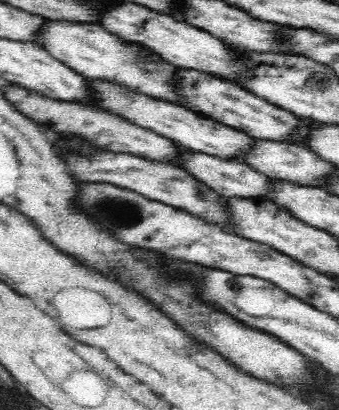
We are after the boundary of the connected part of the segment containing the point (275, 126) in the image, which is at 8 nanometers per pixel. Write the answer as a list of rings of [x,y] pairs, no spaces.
[[[180,69],[177,74],[177,93],[181,97],[181,106],[249,134],[259,141],[287,142],[308,148],[307,142],[312,139],[310,130],[314,122],[311,119],[299,118],[295,113],[279,108],[267,99],[212,74]]]

